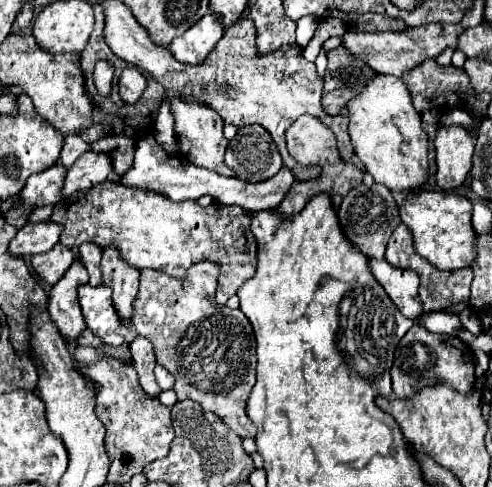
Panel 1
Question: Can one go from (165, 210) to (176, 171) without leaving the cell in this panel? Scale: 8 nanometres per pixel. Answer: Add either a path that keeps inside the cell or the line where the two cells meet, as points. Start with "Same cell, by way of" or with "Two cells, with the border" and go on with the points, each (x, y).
Two cells, with the border (118, 182), (125, 187), (154, 191), (175, 203), (197, 200)

